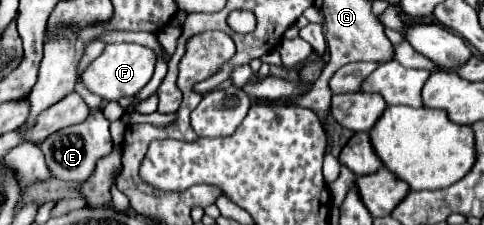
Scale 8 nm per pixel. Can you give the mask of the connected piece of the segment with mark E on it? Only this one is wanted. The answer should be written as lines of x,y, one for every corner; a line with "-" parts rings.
96,110
84,122
62,128
44,142
40,142
40,150
46,156
46,164
52,172
52,178
66,182
82,182
84,178
88,178
96,166
96,160
102,158
104,154
110,154
112,150
112,138
108,126
110,122
104,118
104,114

